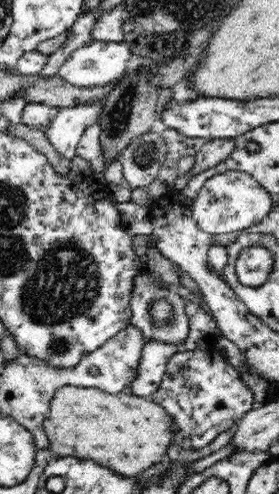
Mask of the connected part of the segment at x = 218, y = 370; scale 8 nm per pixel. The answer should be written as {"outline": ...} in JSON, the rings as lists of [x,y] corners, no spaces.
{"outline":[[[211,349],[176,352],[167,364],[165,376],[159,388],[149,398],[163,406],[173,417],[176,428],[173,430],[172,442],[181,448],[193,450],[199,450],[211,444],[219,434],[233,428],[245,413],[255,408],[253,390],[245,383],[241,372],[233,368],[219,350]]]}

